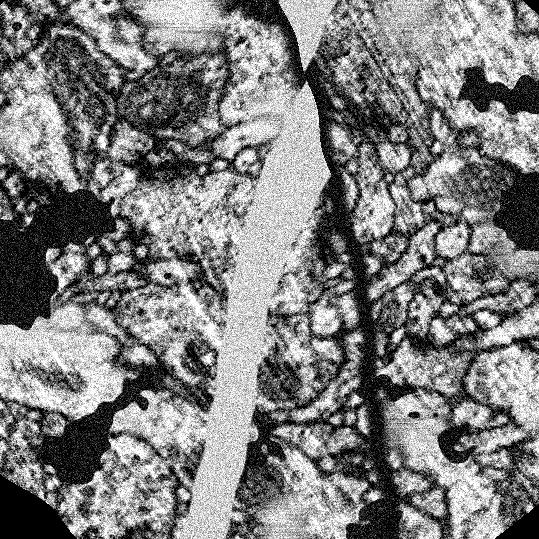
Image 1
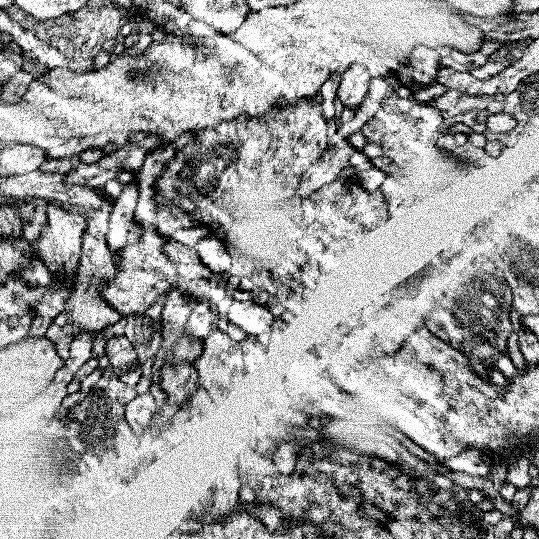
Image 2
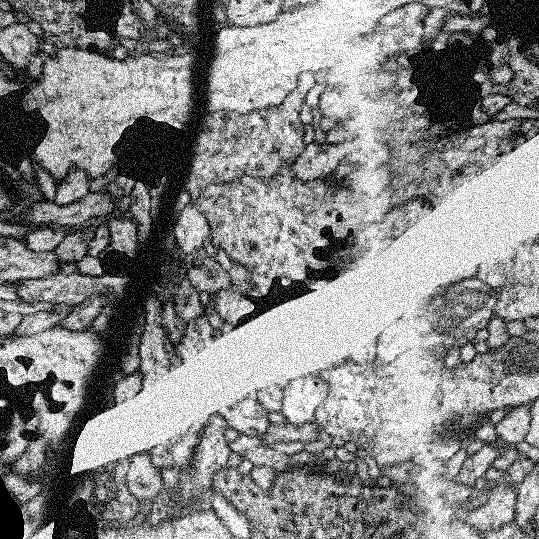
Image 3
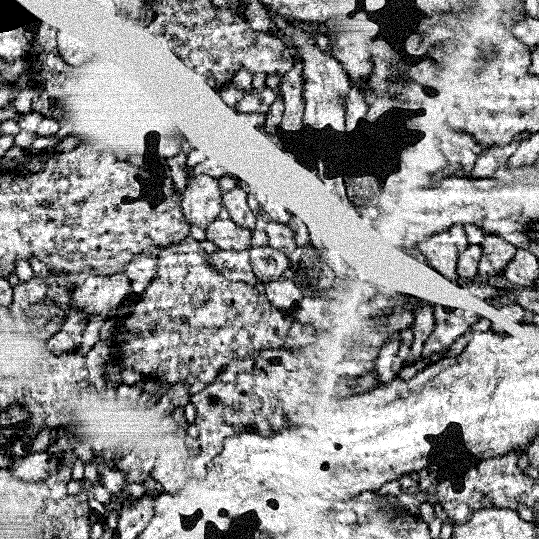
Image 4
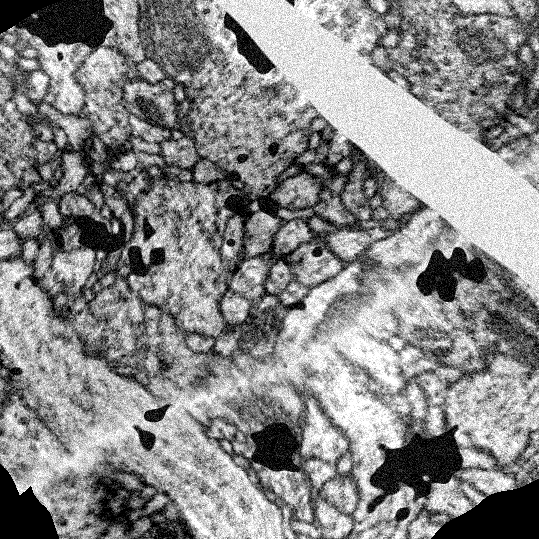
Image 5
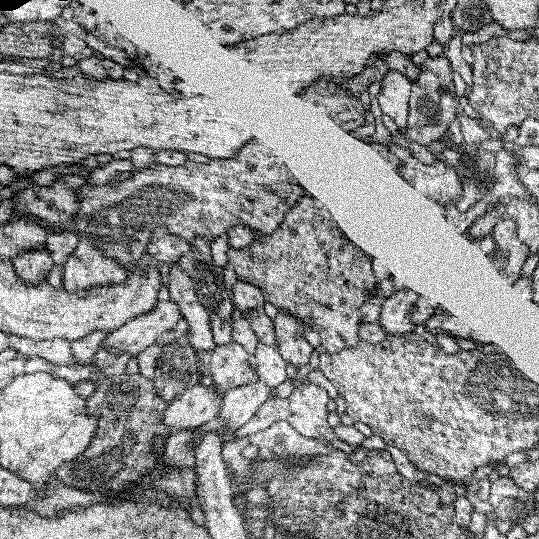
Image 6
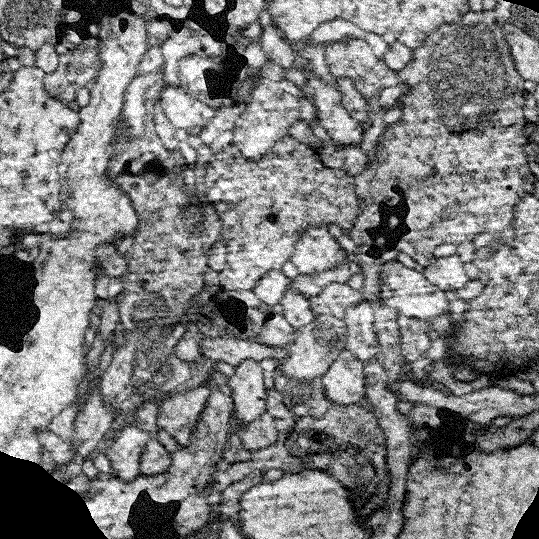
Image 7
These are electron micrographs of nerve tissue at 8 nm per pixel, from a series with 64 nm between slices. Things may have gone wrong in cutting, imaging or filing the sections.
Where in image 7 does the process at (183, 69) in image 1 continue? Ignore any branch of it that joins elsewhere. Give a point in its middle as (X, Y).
(356, 59)

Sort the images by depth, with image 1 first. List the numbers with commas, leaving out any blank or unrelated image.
1, 2, 3, 4, 5, 6, 7

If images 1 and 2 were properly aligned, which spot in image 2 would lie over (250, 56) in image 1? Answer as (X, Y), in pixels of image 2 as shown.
(466, 403)

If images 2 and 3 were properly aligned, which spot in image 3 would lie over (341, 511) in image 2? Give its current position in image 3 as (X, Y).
(317, 537)

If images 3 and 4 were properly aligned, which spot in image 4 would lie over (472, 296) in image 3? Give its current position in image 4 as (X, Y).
(42, 316)

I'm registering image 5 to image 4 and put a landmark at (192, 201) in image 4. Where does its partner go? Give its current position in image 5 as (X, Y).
(288, 190)

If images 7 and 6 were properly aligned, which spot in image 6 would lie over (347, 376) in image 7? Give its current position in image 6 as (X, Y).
(209, 400)

